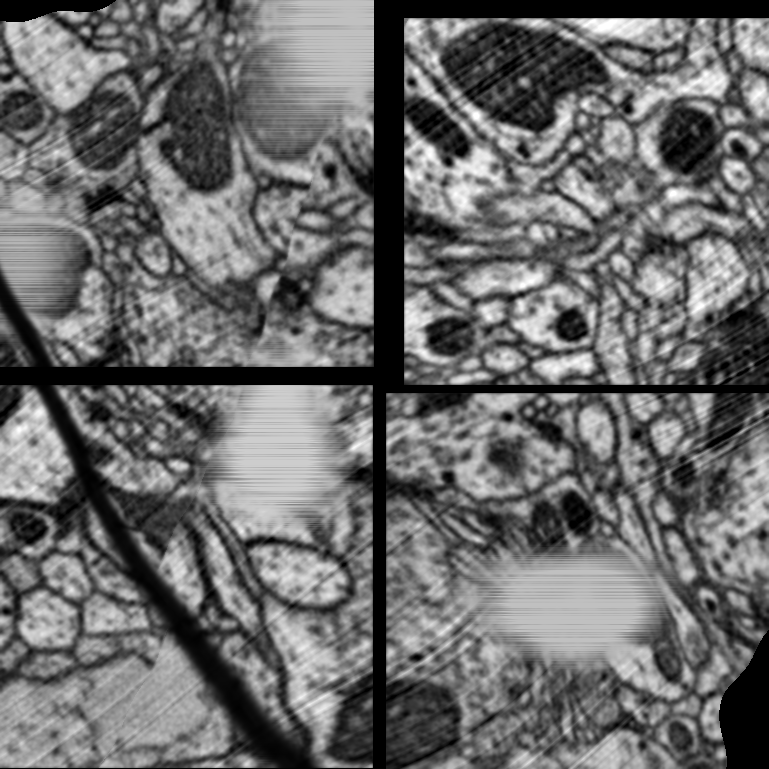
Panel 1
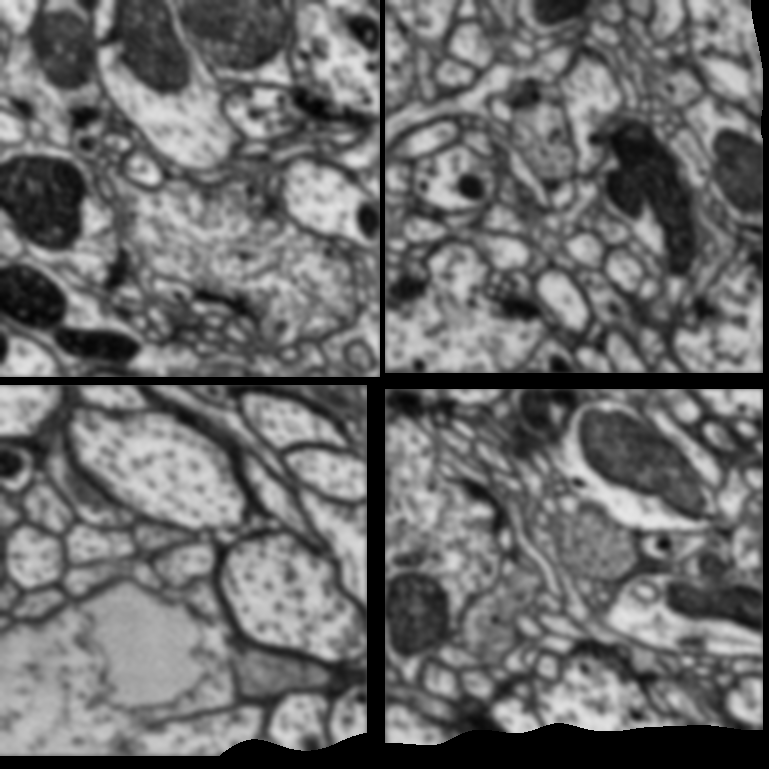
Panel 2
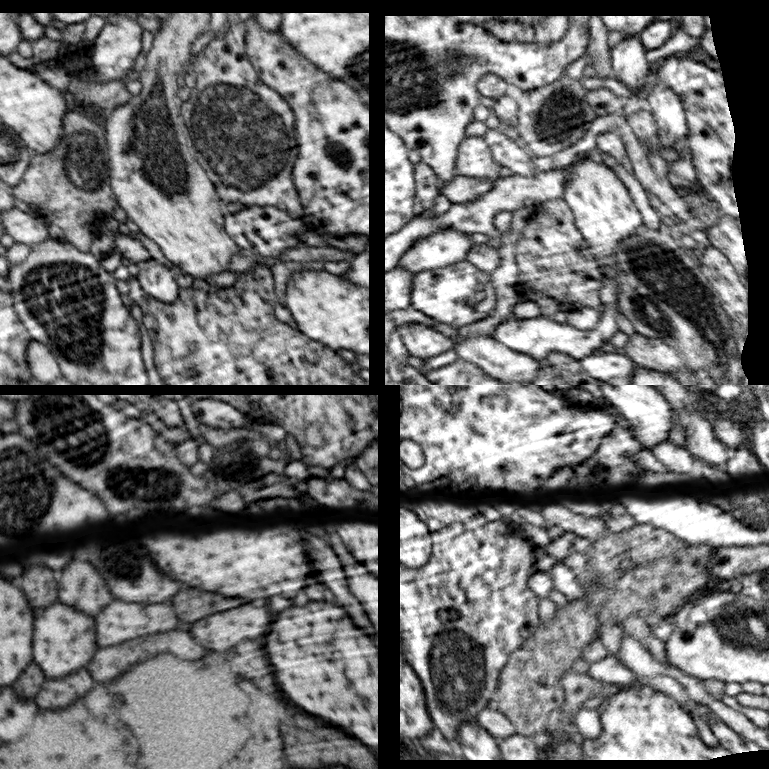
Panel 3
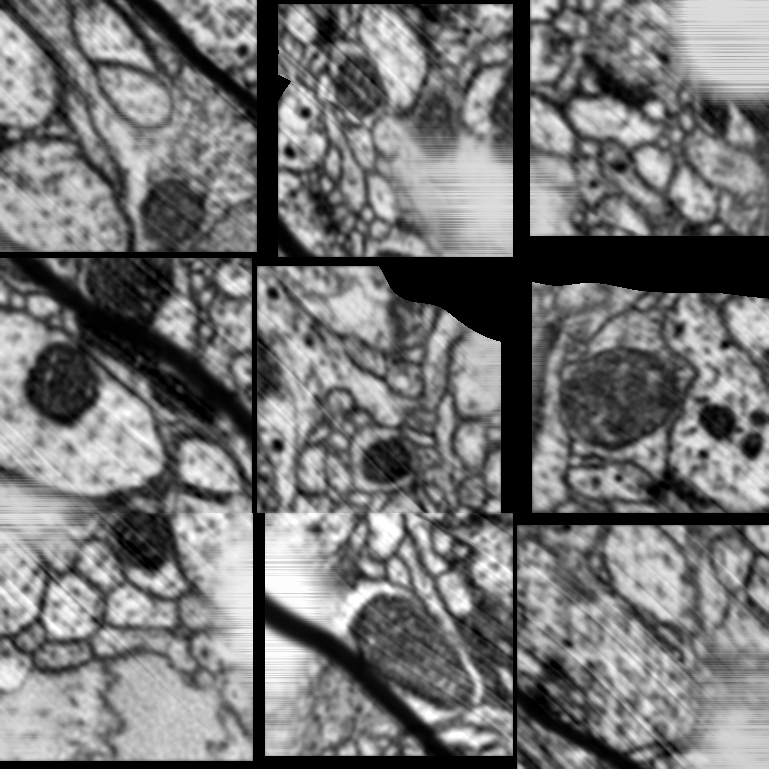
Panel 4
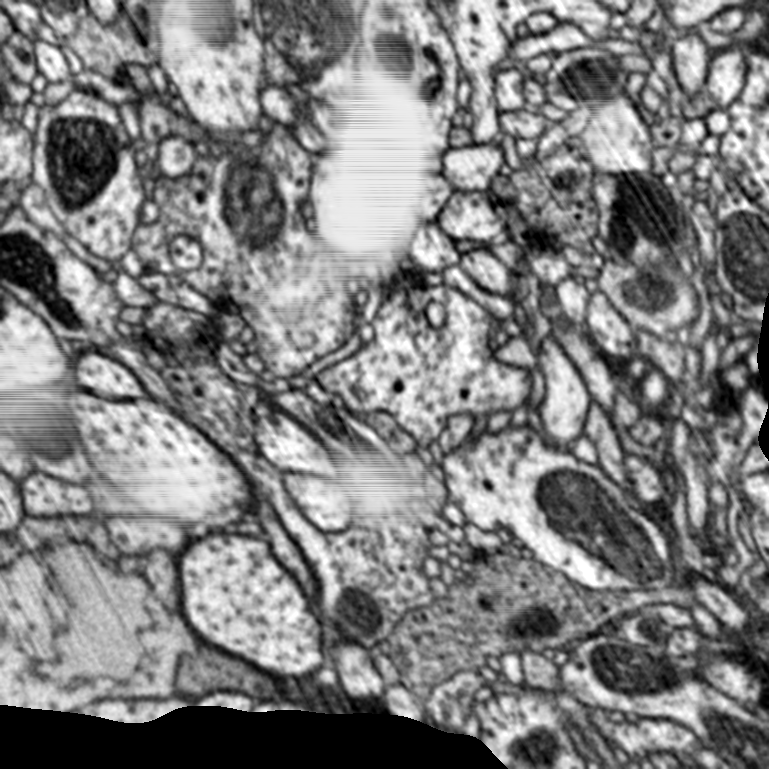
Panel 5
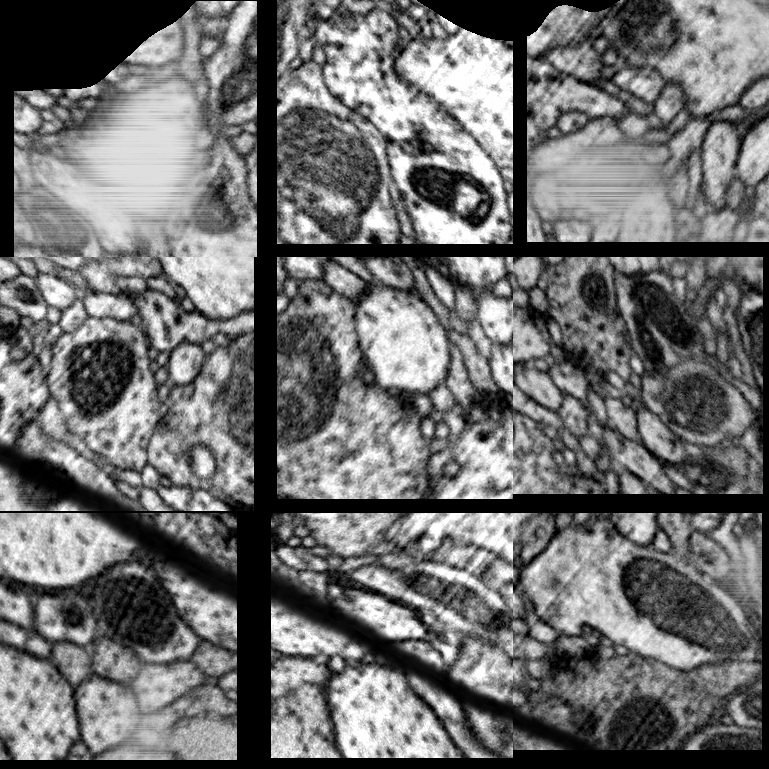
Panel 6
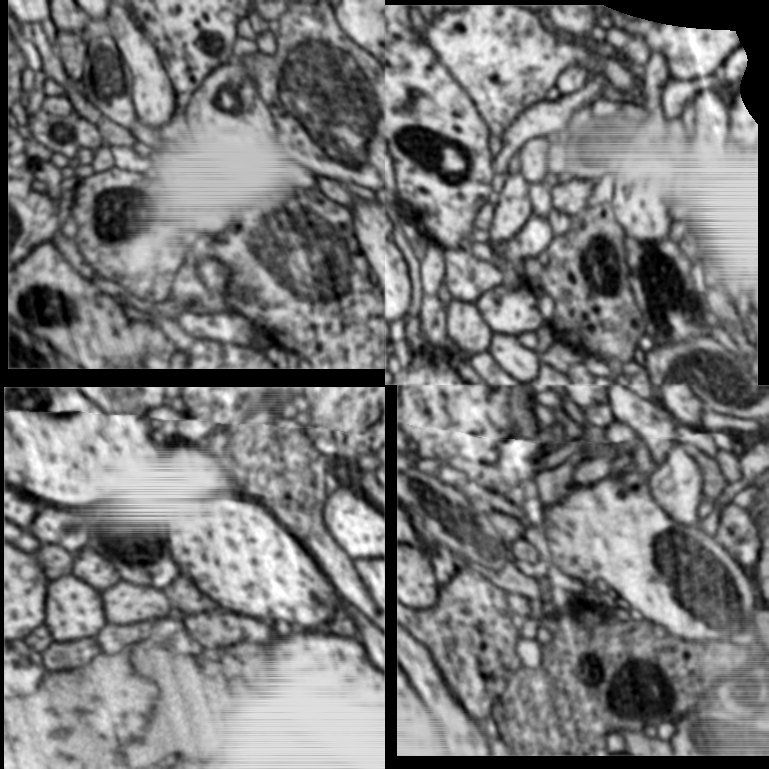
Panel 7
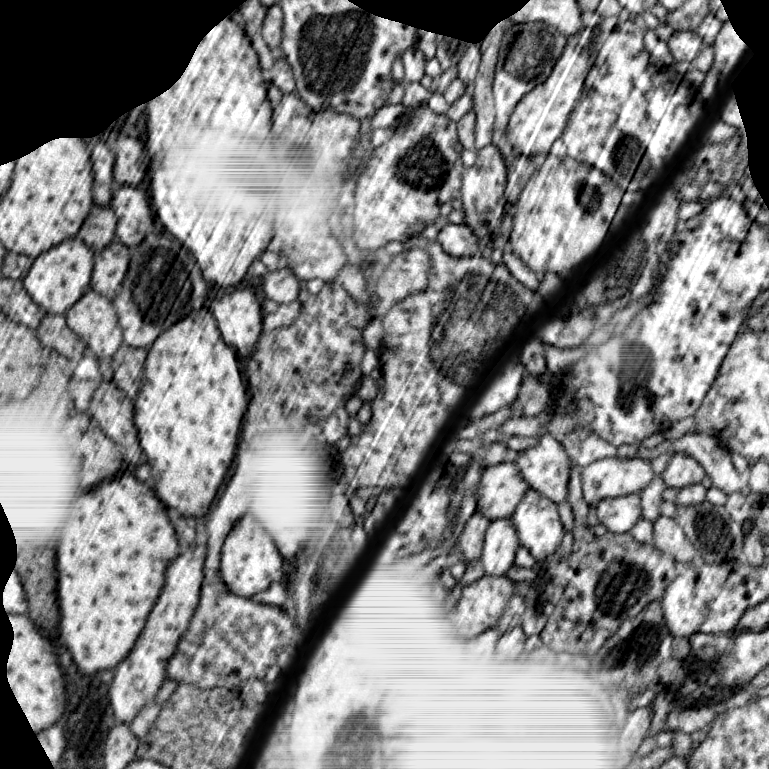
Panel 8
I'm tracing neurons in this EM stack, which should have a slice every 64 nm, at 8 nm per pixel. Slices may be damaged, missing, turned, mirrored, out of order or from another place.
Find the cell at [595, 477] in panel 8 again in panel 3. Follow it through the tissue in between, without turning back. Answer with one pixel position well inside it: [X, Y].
[416, 70]

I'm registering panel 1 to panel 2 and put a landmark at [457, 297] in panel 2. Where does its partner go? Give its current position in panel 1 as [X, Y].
[495, 410]

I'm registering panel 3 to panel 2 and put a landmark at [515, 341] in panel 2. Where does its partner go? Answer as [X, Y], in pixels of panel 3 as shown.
[572, 435]

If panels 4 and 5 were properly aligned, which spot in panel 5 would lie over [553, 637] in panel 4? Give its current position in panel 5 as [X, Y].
[223, 275]

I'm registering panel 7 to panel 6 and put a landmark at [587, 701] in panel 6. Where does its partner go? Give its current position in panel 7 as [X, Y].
[594, 655]

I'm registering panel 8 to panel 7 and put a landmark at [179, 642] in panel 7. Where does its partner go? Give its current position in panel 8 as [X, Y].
[81, 388]

